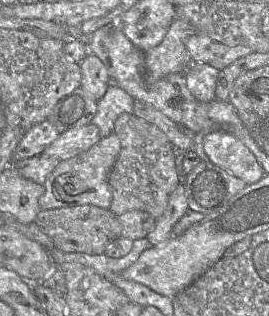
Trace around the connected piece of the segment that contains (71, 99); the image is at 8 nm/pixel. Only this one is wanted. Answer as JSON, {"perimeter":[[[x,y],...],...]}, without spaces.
{"perimeter":[[[78,87],[59,100],[47,119],[63,133],[90,124],[96,112],[97,100]]]}

